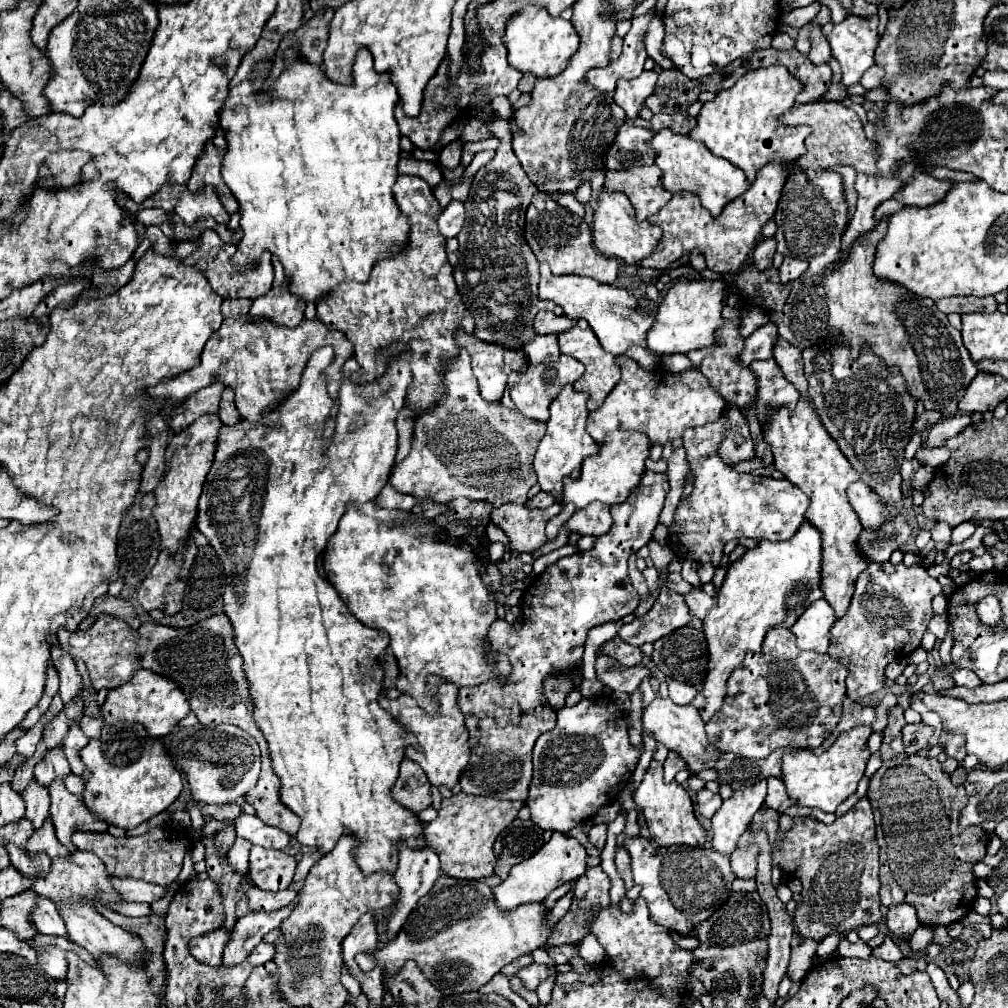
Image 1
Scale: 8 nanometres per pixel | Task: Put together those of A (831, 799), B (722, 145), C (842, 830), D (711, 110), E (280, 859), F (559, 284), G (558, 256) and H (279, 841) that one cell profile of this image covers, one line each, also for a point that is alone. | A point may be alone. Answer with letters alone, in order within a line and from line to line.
A
B D
C
E
F
G
H

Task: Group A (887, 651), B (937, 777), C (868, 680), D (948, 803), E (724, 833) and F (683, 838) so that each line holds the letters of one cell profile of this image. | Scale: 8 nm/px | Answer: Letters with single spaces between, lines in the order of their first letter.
A C
B D
E
F

